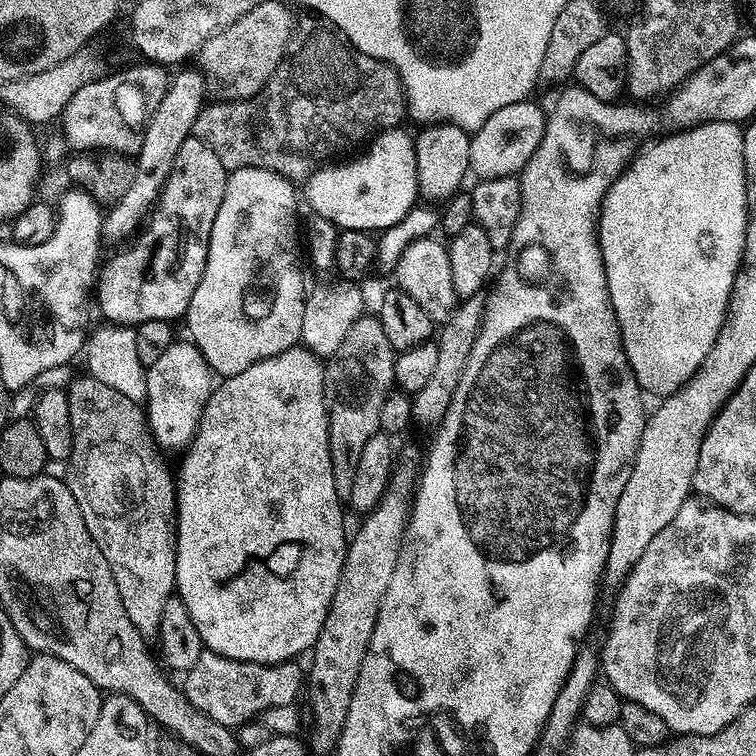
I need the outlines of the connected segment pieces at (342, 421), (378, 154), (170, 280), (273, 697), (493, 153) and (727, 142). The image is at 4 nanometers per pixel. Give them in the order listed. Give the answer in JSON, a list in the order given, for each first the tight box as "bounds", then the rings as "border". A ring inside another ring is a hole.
[{"bounds":[324,314,397,498],"border":[[[363,314],[350,326],[350,330],[346,333],[346,338],[343,338],[342,344],[338,346],[332,356],[327,358],[324,364],[324,398],[328,406],[328,449],[330,450],[330,466],[334,474],[334,486],[338,490],[341,498],[346,498],[350,494],[350,486],[354,486],[354,474],[358,470],[358,458],[362,458],[362,449],[366,447],[366,442],[376,432],[381,431],[380,419],[382,418],[382,406],[386,402],[386,398],[394,388],[394,366],[396,365],[397,353],[392,351],[390,341],[386,338],[386,330],[382,330],[382,322],[379,315]]]},{"bounds":[302,127,418,234],"border":[[[403,127],[387,128],[379,133],[363,149],[361,156],[348,160],[345,164],[328,162],[311,173],[303,181],[302,196],[308,199],[308,204],[315,215],[326,218],[337,229],[358,230],[369,234],[394,226],[404,215],[418,204],[416,190],[416,142],[413,133],[403,132]]]},{"bounds":[94,135,229,326],"border":[[[193,135],[182,142],[170,178],[142,231],[125,252],[99,269],[94,300],[100,303],[105,321],[135,326],[151,320],[176,322],[187,313],[190,298],[194,298],[194,290],[198,290],[206,270],[210,230],[214,230],[214,218],[218,218],[218,206],[222,206],[222,194],[226,194],[228,173],[229,169],[218,162],[218,154],[206,142]]]},{"bounds":[182,650,302,730],"border":[[[205,650],[183,677],[182,691],[194,707],[202,710],[202,714],[214,718],[214,722],[222,722],[222,726],[236,730],[272,707],[286,708],[297,703],[296,695],[302,692],[302,668],[300,672],[298,665],[296,662],[251,664]]]},{"bounds":[470,99,545,180],"border":[[[531,99],[519,100],[510,106],[502,106],[495,114],[490,114],[482,126],[471,133],[470,142],[470,172],[480,180],[516,176],[523,172],[526,162],[538,150],[538,142],[542,142],[545,109],[532,104]]]},{"bounds":[598,120,748,398],"border":[[[710,120],[706,124],[697,124],[695,128],[676,130],[671,134],[673,136],[668,136],[657,144],[649,143],[643,151],[632,157],[632,163],[624,169],[624,173],[616,179],[614,186],[610,186],[610,190],[604,196],[604,205],[600,207],[598,229],[606,282],[610,290],[610,302],[614,306],[614,314],[620,327],[620,337],[632,366],[632,373],[640,383],[641,389],[645,393],[653,392],[656,398],[671,396],[672,393],[677,392],[700,369],[706,354],[710,354],[720,328],[724,325],[724,316],[728,313],[728,299],[736,281],[736,271],[740,268],[740,259],[744,257],[744,239],[748,225],[748,187],[742,158],[744,134],[741,125]]]}]

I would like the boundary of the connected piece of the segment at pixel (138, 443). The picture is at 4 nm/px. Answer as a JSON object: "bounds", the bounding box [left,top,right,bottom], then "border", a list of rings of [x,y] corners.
{"bounds":[66,374,176,638],"border":[[[89,374],[77,375],[66,391],[72,427],[72,449],[66,461],[68,489],[86,518],[90,538],[98,542],[114,574],[130,622],[145,638],[159,637],[166,598],[176,590],[173,469],[168,469],[139,403]]]}

